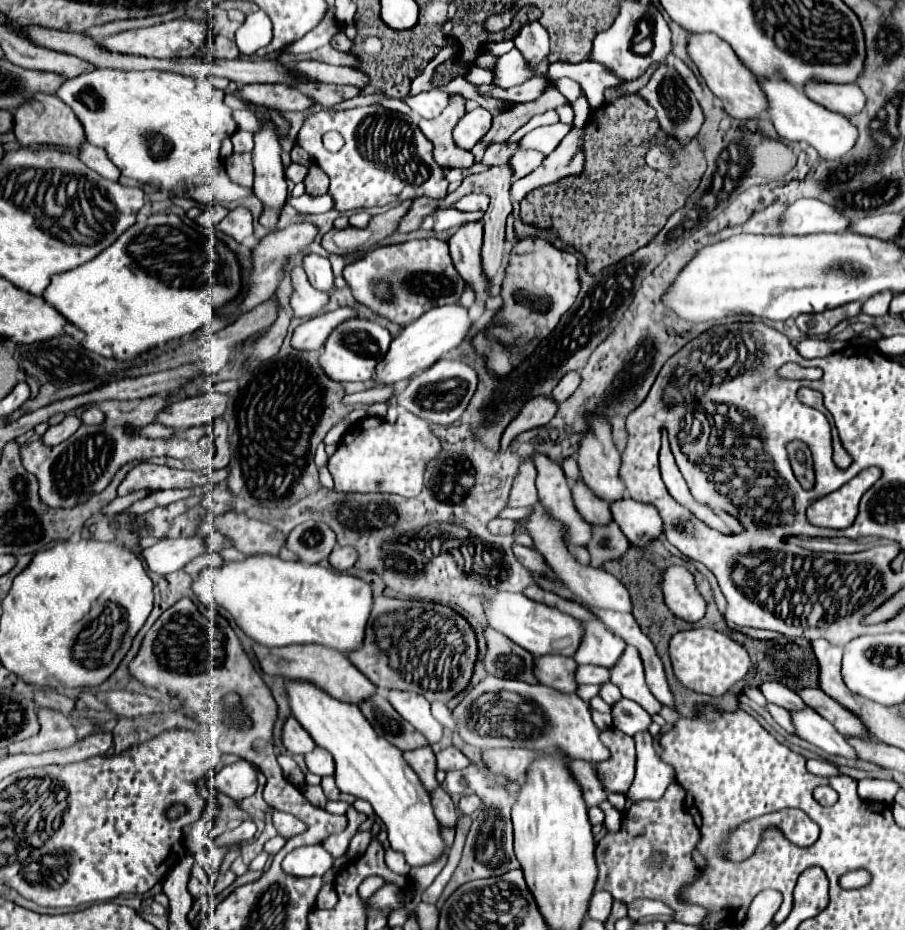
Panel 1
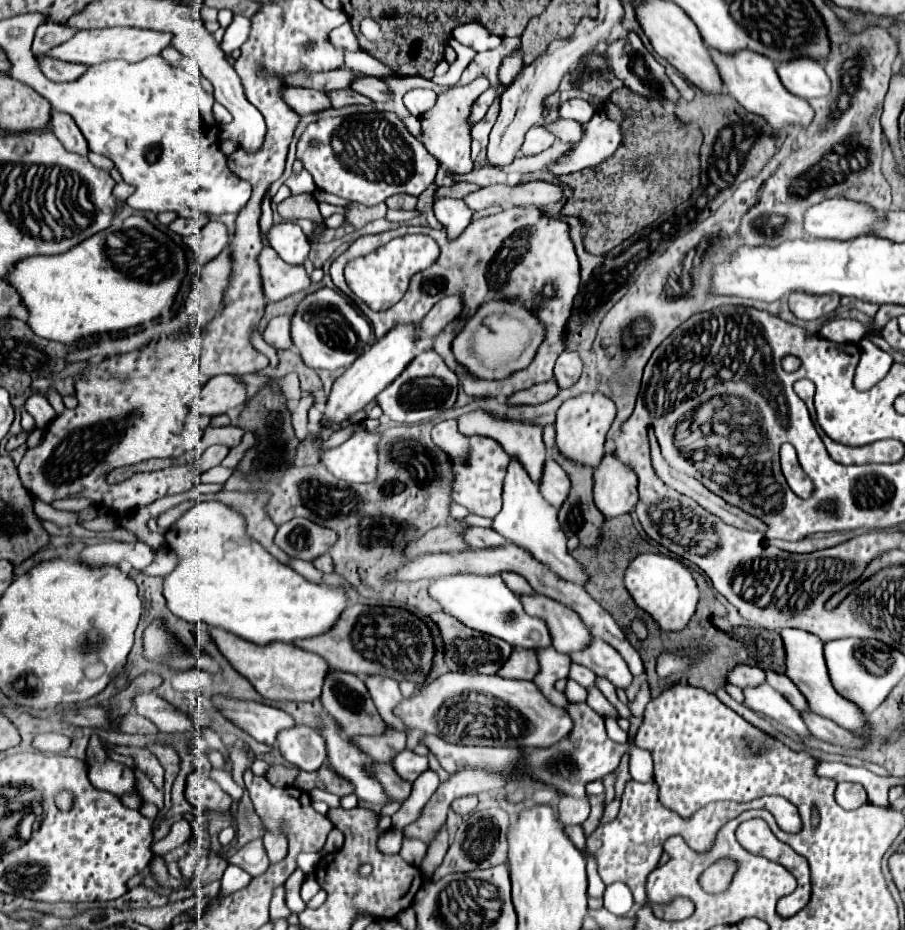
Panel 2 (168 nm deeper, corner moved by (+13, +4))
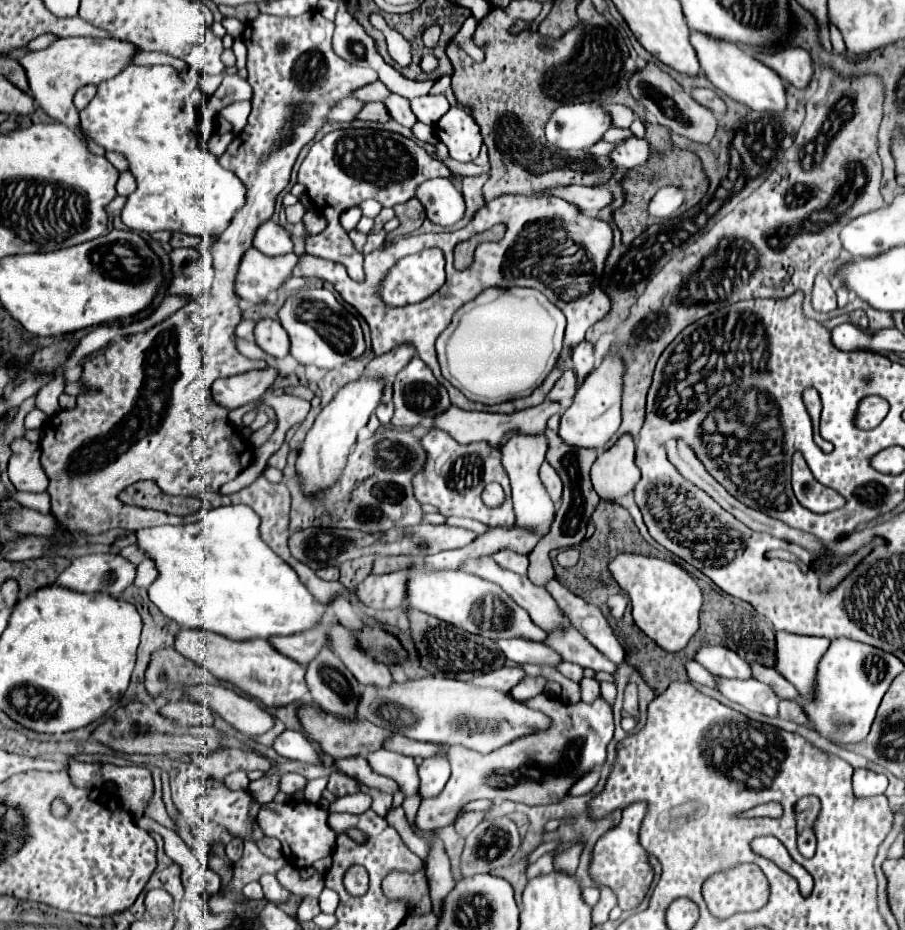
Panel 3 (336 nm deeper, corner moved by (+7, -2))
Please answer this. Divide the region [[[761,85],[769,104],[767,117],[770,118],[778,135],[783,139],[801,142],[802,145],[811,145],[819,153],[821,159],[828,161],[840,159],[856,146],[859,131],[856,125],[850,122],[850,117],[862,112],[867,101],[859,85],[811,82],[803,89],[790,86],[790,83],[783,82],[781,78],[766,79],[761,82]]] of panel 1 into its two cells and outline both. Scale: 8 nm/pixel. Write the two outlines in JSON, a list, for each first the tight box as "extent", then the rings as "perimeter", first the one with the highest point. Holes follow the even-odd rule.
[{"extent":[761,78,859,161],"perimeter":[[[781,78],[766,79],[761,85],[769,104],[767,117],[783,139],[811,145],[821,159],[828,161],[840,159],[856,146],[859,131],[849,117],[818,105],[806,95],[803,88],[790,86],[790,83],[783,82]]]},{"extent":[804,82,866,118],"perimeter":[[[811,82],[804,90],[818,105],[849,118],[858,115],[866,106],[866,95],[857,84]]]}]

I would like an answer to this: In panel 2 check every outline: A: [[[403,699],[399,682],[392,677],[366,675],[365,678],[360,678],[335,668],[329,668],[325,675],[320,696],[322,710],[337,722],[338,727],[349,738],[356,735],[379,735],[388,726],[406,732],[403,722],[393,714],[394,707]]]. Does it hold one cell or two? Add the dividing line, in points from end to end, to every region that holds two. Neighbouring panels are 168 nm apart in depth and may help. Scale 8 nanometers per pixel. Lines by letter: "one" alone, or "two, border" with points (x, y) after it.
A: two, border (364, 678), (364, 684), (370, 699), (378, 714), (388, 725)

